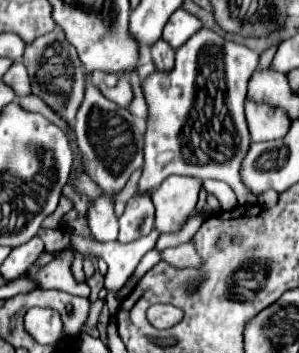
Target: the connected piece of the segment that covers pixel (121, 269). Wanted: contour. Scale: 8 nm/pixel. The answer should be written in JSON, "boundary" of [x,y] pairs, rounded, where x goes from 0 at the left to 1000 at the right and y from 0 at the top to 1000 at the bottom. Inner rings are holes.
{"boundary":[[[512,649],[492,671],[472,671],[445,688],[398,688],[398,683],[371,683],[371,688],[304,688],[284,671],[258,671],[237,666],[237,694],[251,694],[251,705],[278,722],[311,722],[311,728],[344,728],[351,745],[365,751],[365,768],[351,779],[351,813],[365,819],[358,836],[358,864],[371,892],[391,887],[398,858],[378,841],[378,830],[391,819],[405,819],[418,807],[418,796],[438,785],[438,773],[452,768],[452,756],[465,751],[472,728],[512,705],[518,683],[525,683],[532,660]]]}

